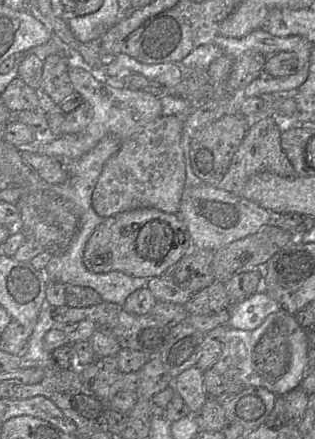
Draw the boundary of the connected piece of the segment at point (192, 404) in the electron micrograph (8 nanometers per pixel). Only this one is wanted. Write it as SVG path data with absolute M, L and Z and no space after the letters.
M191 367L172 382L174 391L183 398L190 414L196 413L208 399L204 389L203 373L199 368Z

